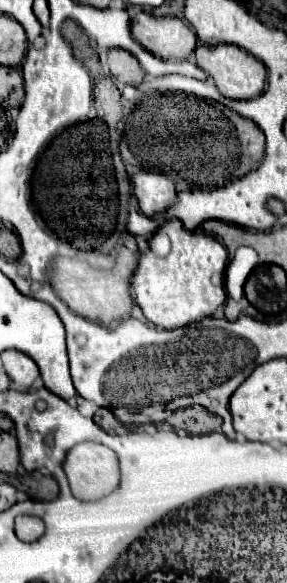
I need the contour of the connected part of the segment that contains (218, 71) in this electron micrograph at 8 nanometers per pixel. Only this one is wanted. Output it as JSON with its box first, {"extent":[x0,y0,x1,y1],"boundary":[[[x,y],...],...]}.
{"extent":[195,44,267,100],"boundary":[[[215,44],[215,46],[197,46],[195,50],[197,66],[209,72],[209,76],[215,80],[215,86],[225,98],[235,98],[235,100],[247,100],[255,98],[263,92],[267,70],[265,64],[259,62],[255,56],[247,54],[243,48],[235,44]]]}

